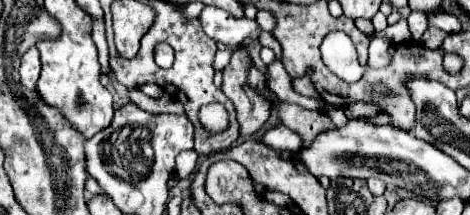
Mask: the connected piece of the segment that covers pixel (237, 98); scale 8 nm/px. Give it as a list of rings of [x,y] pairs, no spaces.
[[[246,47],[242,51],[232,53],[230,63],[224,67],[224,83],[222,83],[222,93],[236,107],[240,133],[244,137],[254,135],[268,121],[270,109],[272,109],[272,105],[264,97],[258,97],[258,93],[254,93],[246,85],[248,61],[250,61],[250,55]]]

